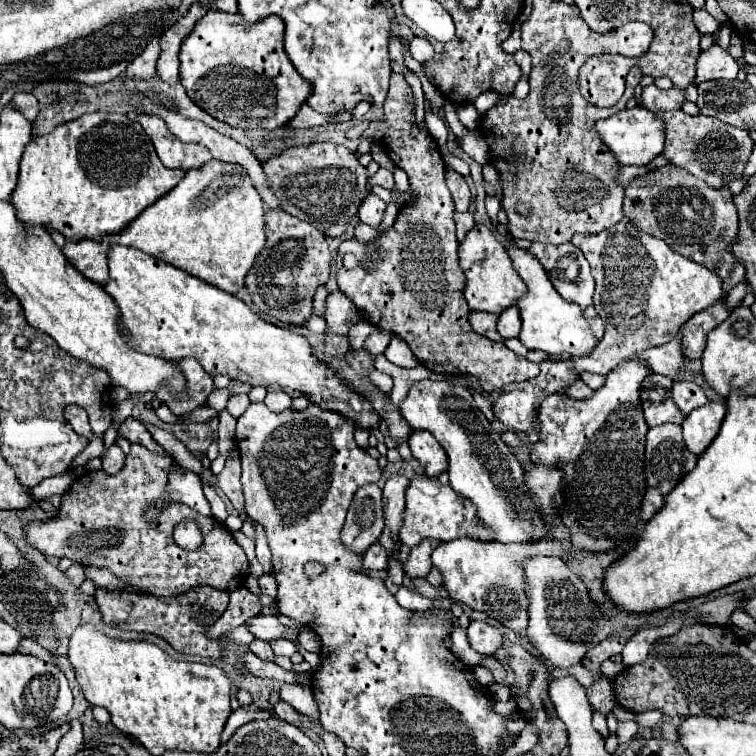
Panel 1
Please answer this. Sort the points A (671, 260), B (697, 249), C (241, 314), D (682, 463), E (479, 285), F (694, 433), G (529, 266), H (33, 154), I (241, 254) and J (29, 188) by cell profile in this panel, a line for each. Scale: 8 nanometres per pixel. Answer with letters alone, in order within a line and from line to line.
A
B
C
D
E
F
G
H J
I

